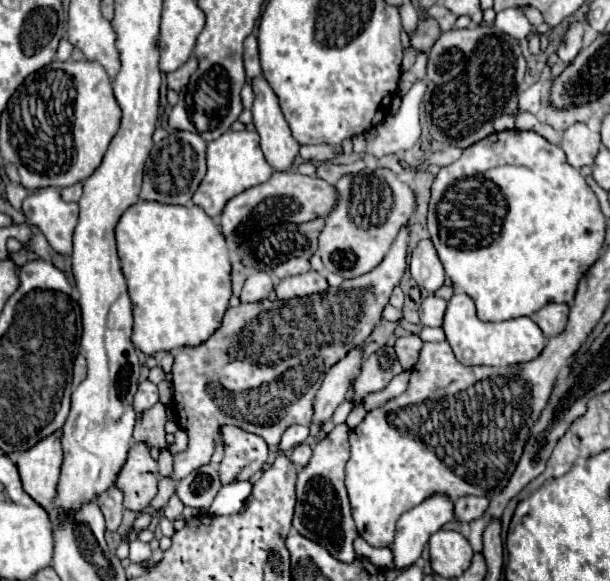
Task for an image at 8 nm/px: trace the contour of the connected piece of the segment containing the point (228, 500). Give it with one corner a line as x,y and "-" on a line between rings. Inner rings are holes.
234,482
228,486
222,486
220,492
216,494
212,506
208,508
208,514
220,516
220,514
236,514
242,510
246,498
252,492
250,482

